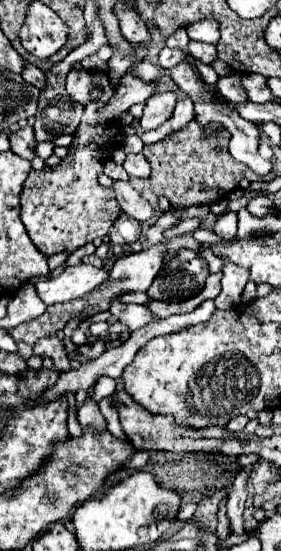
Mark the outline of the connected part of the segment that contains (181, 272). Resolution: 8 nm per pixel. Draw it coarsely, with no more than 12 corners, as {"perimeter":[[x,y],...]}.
{"perimeter":[[188,249],[166,261],[146,291],[182,301],[208,277],[206,261]]}

